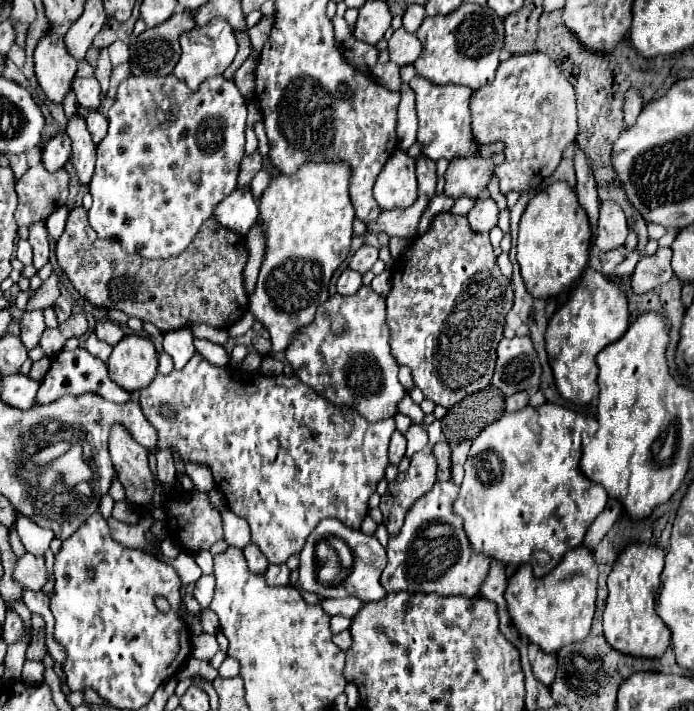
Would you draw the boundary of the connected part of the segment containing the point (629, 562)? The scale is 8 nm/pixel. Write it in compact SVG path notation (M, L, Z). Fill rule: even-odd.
M630 543L622 549L608 575L608 599L604 609L604 635L616 651L634 657L662 657L670 647L670 629L654 611L654 599L664 569L664 549L646 543Z

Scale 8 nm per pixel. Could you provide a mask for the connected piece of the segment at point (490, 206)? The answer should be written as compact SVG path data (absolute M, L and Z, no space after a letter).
M482 197L478 199L478 203L474 205L474 209L468 213L470 219L470 227L478 233L488 233L492 227L498 225L498 207L490 197Z

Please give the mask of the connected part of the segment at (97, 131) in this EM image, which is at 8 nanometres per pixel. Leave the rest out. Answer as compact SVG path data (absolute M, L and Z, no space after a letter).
M90 111L86 115L86 123L88 123L88 131L94 139L94 143L100 143L106 137L106 129L108 129L108 121L98 113L98 111Z

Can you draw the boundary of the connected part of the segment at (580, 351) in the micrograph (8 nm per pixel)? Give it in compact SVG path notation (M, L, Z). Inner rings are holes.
M588 267L578 285L572 289L568 301L550 317L546 329L548 361L554 371L556 387L564 399L584 405L598 395L596 355L606 345L618 341L626 333L628 323L630 313L626 293L618 283Z

